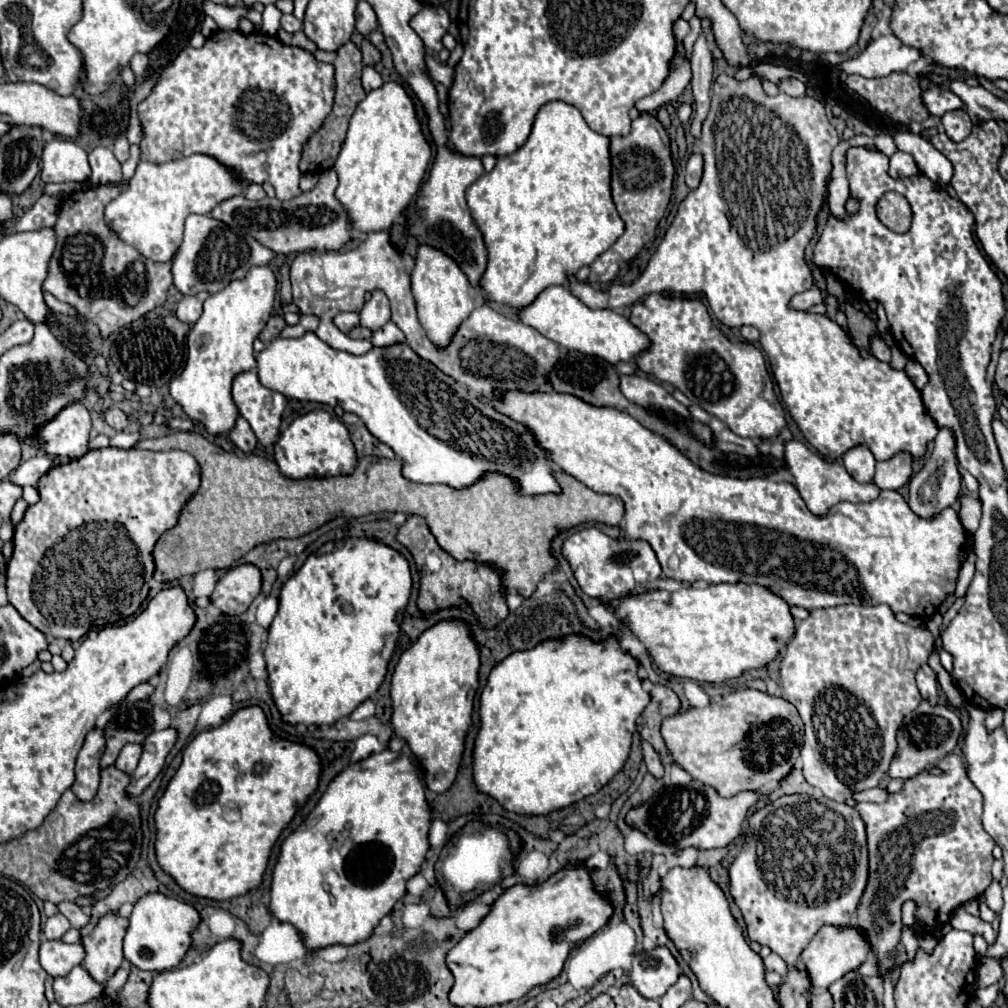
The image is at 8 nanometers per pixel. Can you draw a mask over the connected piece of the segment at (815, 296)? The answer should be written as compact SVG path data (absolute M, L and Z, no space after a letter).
M812 286L810 290L798 294L798 296L792 300L792 306L794 306L794 308L800 308L800 310L808 310L808 308L812 308L814 304L820 304L822 300L824 300L824 296L822 296L820 288Z

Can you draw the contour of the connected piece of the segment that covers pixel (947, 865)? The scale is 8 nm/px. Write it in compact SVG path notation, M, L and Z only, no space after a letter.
M948 756L942 760L942 774L934 776L930 772L920 772L912 780L906 780L902 788L888 796L884 804L870 804L870 802L858 802L856 812L862 816L866 824L866 836L868 836L868 858L870 858L870 870L868 870L868 884L864 888L864 894L860 898L854 926L862 930L864 938L872 946L872 954L876 956L878 964L878 976L888 976L896 968L896 950L902 938L902 906L906 900L916 902L914 912L914 932L936 932L936 928L950 922L952 912L962 906L968 900L974 900L984 894L984 890L992 882L992 848L994 840L984 832L980 824L980 792L976 792L976 786L968 780L966 768L960 758Z

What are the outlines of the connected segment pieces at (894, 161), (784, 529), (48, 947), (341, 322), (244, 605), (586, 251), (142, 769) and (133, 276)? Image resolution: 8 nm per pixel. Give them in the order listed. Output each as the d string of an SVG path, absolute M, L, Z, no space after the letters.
M894 152L890 158L890 176L900 180L918 174L918 166L906 152Z
M508 392L508 396L504 396L504 400L492 400L490 404L496 410L510 416L512 420L528 424L528 428L532 428L532 432L536 432L536 440L540 440L540 444L544 444L544 448L548 448L548 452L552 452L552 460L556 460L556 466L560 470L578 478L582 484L586 484L588 488L592 488L598 494L612 494L612 496L622 498L624 508L626 508L626 514L624 514L626 536L646 540L652 546L652 550L656 552L664 574L672 580L688 582L688 584L702 582L702 580L708 582L708 584L722 584L722 582L728 582L728 584L736 584L736 582L760 584L760 586L768 588L770 592L774 592L776 596L784 598L788 604L802 606L802 608L808 608L808 610L838 606L838 604L872 606L872 604L878 602L878 604L888 604L894 614L904 612L904 614L916 616L916 618L934 616L938 612L940 604L944 602L944 598L948 594L952 594L954 588L956 588L958 570L960 570L960 564L964 562L964 556L966 556L966 546L964 546L966 532L964 532L964 526L960 524L958 512L954 508L944 508L940 514L936 514L932 518L920 518L910 510L908 500L900 492L882 490L880 496L872 502L862 502L862 504L840 502L840 504L834 504L824 516L816 516L806 508L806 504L804 504L804 500L802 500L802 496L800 496L800 492L796 490L794 484L776 482L776 480L770 480L769 477L738 480L738 478L730 478L730 476L700 472L700 468L696 468L684 454L680 454L672 444L668 444L668 440L664 440L662 436L656 436L654 432L644 428L636 418L632 418L630 414L626 414L622 410L592 408L592 404L584 404L584 400L576 400L576 396L558 394L558 392L534 392L534 394Z
M46 940L40 944L40 964L50 976L66 976L74 966L82 964L82 944L66 944L62 940Z
M340 312L334 318L334 324L344 333L348 334L352 328L360 326L360 316L356 312Z
M252 564L236 566L216 582L216 588L210 596L210 604L214 604L222 614L238 616L248 610L252 600L258 596L262 584L260 570Z
M548 102L540 108L540 112L536 114L536 120L534 120L534 126L532 126L532 132L528 136L528 140L516 150L512 152L510 156L504 156L504 158L498 158L496 166L492 172L484 174L482 178L478 178L468 190L466 190L466 202L468 202L468 208L470 208L470 214L484 238L484 244L486 244L486 250L488 250L488 266L486 266L486 272L482 274L482 280L480 280L480 294L486 298L486 300L492 300L492 302L498 302L498 304L504 304L508 308L524 308L528 304L532 304L536 300L536 296L548 288L548 286L554 286L554 284L568 284L570 278L578 272L578 268L582 266L590 266L594 262L596 256L600 256L602 252L606 252L616 240L618 236L624 232L624 222L622 218L618 216L616 212L616 206L612 202L612 194L610 194L610 156L608 156L608 138L602 136L602 134L596 134L594 130L590 130L590 126L584 122L582 114L578 108L566 104L566 102Z
M172 728L152 732L144 740L144 754L138 762L138 768L130 776L130 784L126 788L126 794L130 798L138 798L150 786L150 782L160 774L160 770L164 768L164 760L172 750L174 742L176 742L176 730Z
M106 186L86 188L72 192L62 202L54 224L56 248L48 262L48 276L42 286L46 292L72 304L82 316L94 322L102 340L162 306L166 302L168 288L172 286L172 262L152 264L152 260L140 256L140 252L124 244L104 224L104 206L122 190L124 188Z

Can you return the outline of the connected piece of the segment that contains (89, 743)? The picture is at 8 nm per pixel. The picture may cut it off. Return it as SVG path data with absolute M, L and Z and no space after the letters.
M92 730L86 736L86 742L78 754L76 780L72 784L72 792L78 800L86 802L96 796L100 782L100 756L104 752L104 736L100 730Z

